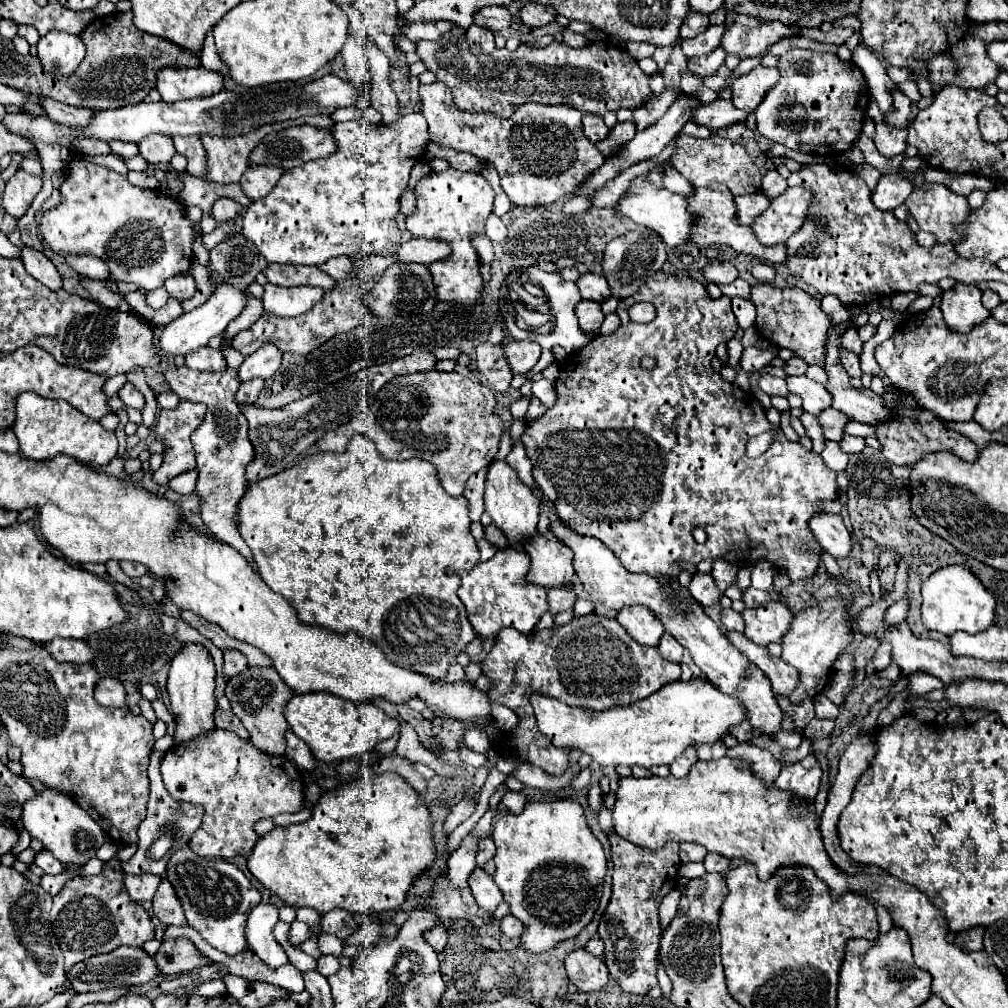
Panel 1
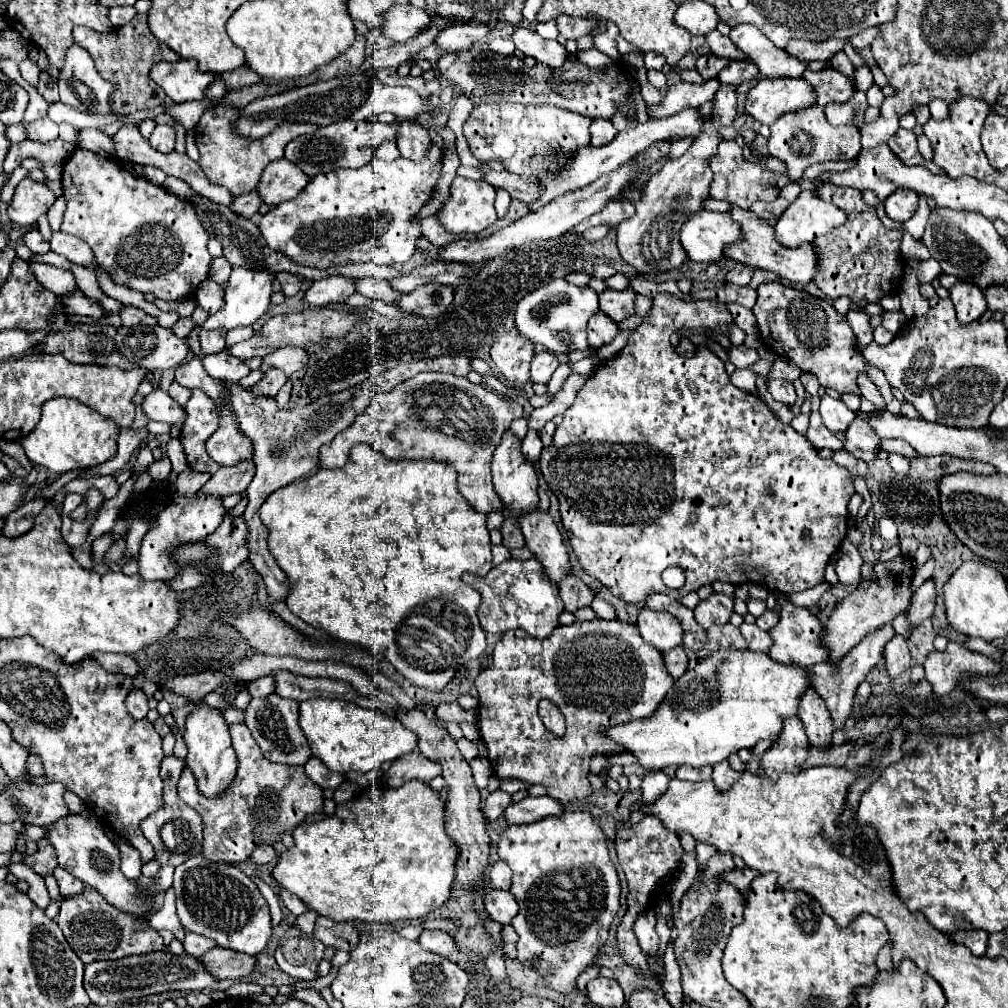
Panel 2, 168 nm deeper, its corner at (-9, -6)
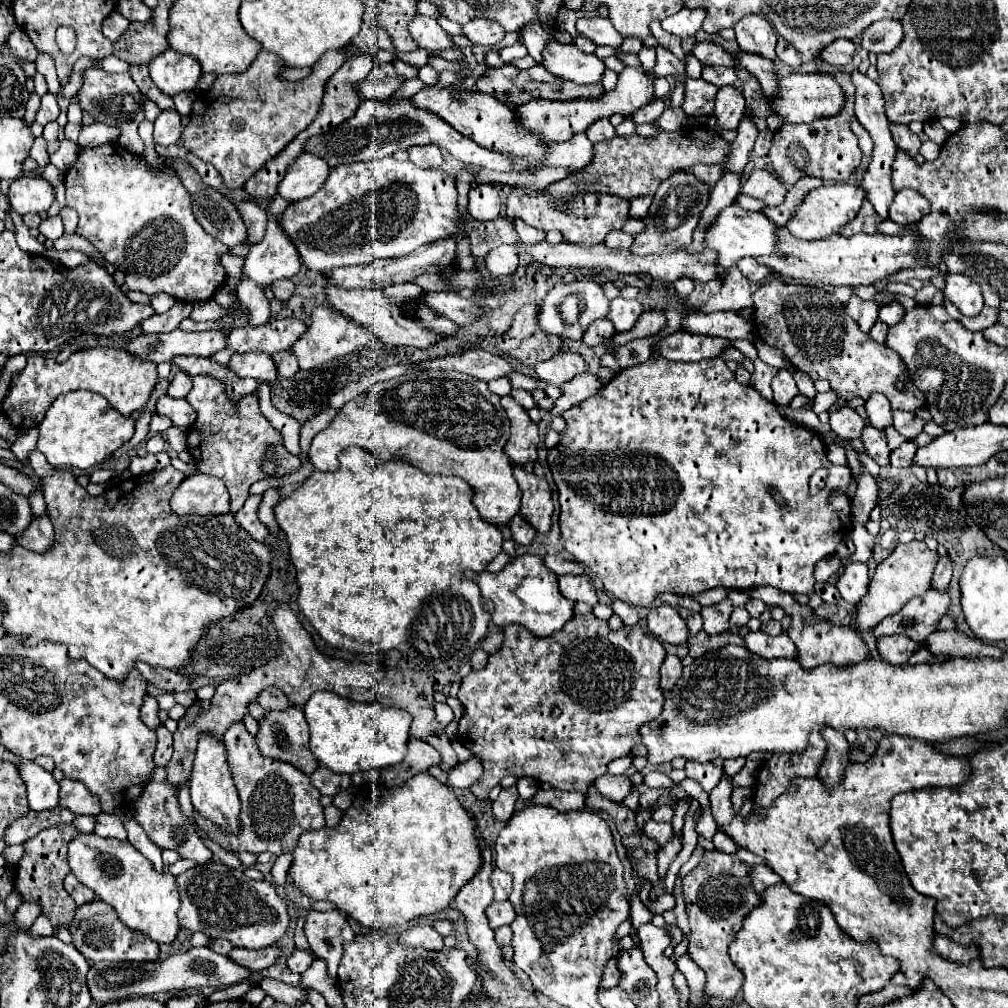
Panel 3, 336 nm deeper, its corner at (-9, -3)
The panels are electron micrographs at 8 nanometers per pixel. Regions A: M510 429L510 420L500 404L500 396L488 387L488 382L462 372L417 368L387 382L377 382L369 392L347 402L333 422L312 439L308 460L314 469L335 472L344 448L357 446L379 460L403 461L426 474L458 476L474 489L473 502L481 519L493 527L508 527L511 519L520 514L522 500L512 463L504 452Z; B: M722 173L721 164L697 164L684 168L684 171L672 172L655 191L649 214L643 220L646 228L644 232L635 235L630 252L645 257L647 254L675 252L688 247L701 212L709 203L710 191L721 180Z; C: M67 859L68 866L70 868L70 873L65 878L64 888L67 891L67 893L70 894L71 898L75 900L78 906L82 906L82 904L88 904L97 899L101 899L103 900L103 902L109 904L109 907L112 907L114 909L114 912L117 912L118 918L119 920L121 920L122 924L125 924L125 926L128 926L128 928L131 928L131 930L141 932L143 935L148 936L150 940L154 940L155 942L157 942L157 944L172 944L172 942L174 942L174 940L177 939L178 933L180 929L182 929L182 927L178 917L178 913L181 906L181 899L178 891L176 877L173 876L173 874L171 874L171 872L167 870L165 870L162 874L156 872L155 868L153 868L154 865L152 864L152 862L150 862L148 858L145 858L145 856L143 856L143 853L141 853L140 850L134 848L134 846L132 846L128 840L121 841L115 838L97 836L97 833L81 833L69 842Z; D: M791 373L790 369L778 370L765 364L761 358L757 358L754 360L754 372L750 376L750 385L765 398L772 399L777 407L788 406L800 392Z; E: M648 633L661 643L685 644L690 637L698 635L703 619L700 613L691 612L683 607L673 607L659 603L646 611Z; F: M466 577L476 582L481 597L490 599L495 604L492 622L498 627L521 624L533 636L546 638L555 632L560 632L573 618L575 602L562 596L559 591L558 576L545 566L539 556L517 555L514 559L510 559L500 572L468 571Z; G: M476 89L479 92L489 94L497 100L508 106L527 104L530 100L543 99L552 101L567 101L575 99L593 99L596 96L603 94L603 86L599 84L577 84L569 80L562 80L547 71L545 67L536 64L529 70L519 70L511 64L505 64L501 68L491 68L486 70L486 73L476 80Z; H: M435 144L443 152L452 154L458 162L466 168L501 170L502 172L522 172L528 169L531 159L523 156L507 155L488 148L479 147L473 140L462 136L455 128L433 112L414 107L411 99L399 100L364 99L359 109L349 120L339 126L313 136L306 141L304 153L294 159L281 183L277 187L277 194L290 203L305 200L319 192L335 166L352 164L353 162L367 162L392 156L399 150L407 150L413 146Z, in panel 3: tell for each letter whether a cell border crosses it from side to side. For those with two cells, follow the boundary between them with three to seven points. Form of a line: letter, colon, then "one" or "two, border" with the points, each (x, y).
A: one
B: two, border (684, 171), (694, 175), (709, 191)
C: two, border (70, 873), (88, 887), (98, 898)
D: two, border (778, 370), (770, 383), (772, 398)
E: two, border (679, 608), (678, 612), (684, 619), (690, 636)
F: one
G: one
H: two, border (306, 152), (318, 155), (332, 168)

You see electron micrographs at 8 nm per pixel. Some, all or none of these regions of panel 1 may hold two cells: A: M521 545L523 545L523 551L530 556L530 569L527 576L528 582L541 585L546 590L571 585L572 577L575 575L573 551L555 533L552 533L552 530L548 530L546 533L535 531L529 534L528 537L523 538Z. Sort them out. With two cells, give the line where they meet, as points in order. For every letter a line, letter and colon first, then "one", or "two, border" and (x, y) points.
A: one

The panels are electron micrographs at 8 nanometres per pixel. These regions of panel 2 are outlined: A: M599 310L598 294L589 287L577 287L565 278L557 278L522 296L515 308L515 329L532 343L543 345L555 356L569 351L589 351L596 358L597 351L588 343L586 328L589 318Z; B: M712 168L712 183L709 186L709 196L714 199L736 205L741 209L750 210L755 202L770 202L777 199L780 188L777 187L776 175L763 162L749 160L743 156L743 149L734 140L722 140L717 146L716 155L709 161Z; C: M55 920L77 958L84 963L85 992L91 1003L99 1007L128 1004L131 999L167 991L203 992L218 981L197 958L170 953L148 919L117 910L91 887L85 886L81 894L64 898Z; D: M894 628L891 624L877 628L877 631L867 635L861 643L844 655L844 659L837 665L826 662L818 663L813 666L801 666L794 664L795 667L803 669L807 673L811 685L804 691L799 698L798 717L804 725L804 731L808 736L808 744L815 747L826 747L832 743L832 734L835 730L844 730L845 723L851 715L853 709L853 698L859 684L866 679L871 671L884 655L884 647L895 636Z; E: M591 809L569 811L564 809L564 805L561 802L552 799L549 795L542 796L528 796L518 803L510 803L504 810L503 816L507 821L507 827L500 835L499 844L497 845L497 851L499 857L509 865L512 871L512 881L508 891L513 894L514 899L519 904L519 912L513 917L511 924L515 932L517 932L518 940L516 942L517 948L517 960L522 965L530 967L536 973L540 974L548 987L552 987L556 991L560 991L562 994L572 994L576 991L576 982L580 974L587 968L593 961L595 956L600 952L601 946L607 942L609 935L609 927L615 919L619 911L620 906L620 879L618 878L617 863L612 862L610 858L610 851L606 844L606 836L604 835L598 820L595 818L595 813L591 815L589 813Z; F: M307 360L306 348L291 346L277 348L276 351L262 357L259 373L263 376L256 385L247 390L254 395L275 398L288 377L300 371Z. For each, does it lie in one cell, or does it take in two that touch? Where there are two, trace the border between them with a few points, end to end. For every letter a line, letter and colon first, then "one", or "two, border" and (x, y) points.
A: one
B: one
C: two, border (166, 949), (133, 954), (116, 959), (94, 960), (84, 965)
D: two, border (810, 685), (815, 689), (827, 708), (834, 730)
E: two, border (565, 810), (560, 814), (545, 816), (528, 824), (512, 824), (509, 826)
F: two, border (262, 374), (269, 369), (279, 369), (287, 378)

